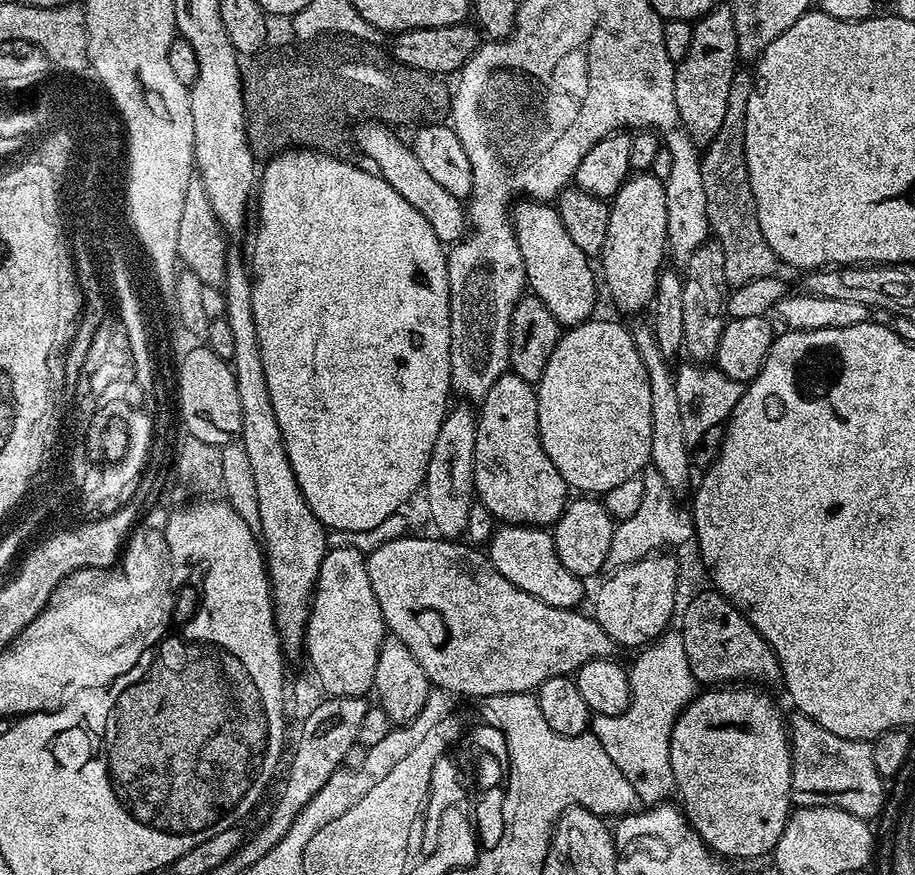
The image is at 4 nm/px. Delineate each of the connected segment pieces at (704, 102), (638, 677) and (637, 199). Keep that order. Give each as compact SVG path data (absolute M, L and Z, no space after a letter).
M720 2L692 24L690 50L686 50L686 58L676 64L674 102L678 102L680 123L697 146L710 143L722 127L722 118L726 118L726 98L730 98L732 77L737 71L732 9L727 3Z
M678 630L665 631L654 643L643 647L637 654L639 655L636 660L628 668L631 696L625 710L616 715L595 715L590 722L590 730L602 743L614 766L621 770L630 782L637 799L645 805L652 806L669 799L669 794L675 791L673 768L670 766L670 734L673 722L697 695L698 682L686 660L686 648Z
M651 171L629 175L628 179L624 181L623 186L616 191L615 196L611 197L608 212L609 225L606 226L606 240L602 251L602 259L604 258L604 276L602 272L603 283L604 280L608 283L608 292L612 295L612 300L622 311L640 312L643 308L645 311L656 298L656 283L658 282L662 269L665 267L664 256L666 260L666 249L668 247L668 231L666 230L666 190L664 189L663 180L658 179L657 176L653 176Z

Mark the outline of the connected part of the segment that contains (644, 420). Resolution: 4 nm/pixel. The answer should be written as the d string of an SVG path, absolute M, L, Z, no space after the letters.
M589 318L582 324L569 327L561 335L554 354L550 354L550 362L546 362L546 370L542 370L540 383L535 385L536 401L538 402L538 430L540 441L554 466L558 466L558 474L562 474L564 481L568 483L569 489L578 491L580 494L603 494L613 490L614 486L621 485L627 479L634 479L643 473L650 464L650 382L644 369L642 358L632 341L632 333L626 327L615 324L612 320L596 320Z

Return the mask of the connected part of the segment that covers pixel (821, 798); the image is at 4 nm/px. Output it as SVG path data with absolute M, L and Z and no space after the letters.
M799 714L787 721L788 742L792 745L792 794L793 805L801 808L814 806L830 806L838 810L846 810L850 814L871 821L884 808L885 777L878 774L878 766L874 766L872 746L866 740L838 738L838 734L830 734L830 730L822 730L818 722Z

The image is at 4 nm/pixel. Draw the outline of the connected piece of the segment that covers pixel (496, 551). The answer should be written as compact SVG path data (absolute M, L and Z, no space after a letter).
M504 524L497 527L486 545L486 555L502 578L514 582L518 590L526 590L526 594L550 606L576 608L584 596L585 581L562 566L554 538L547 527L530 524Z

